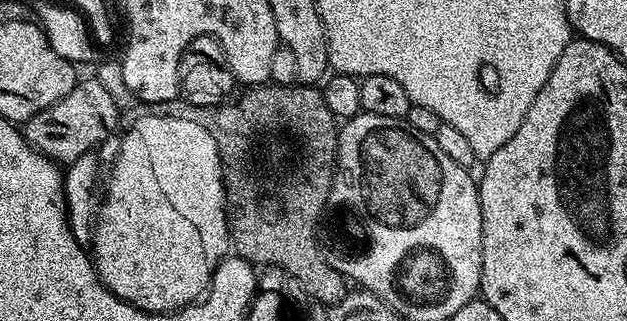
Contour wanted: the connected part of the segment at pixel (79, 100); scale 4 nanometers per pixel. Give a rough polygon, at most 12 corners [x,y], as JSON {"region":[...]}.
{"region":[[96,76],[23,123],[26,142],[68,164],[117,126]]}

